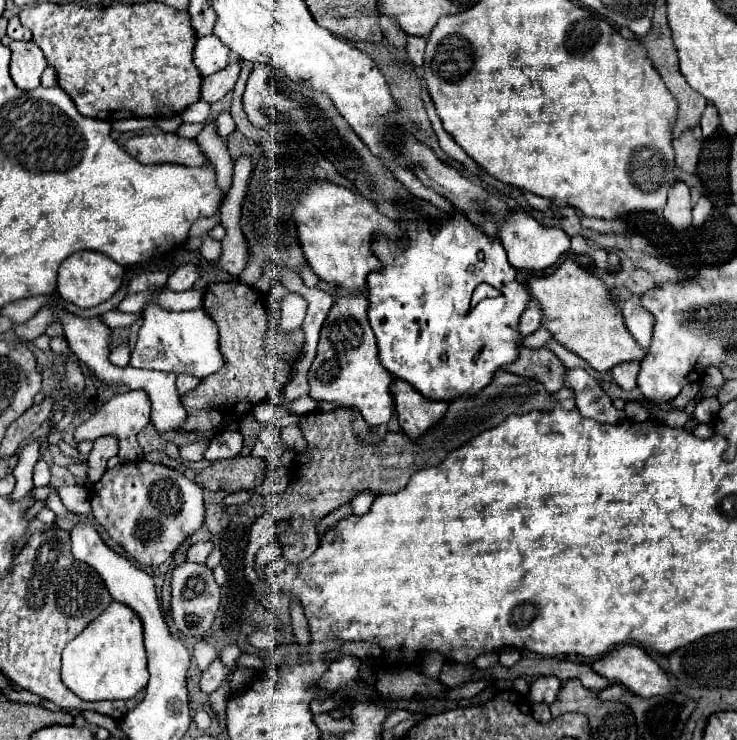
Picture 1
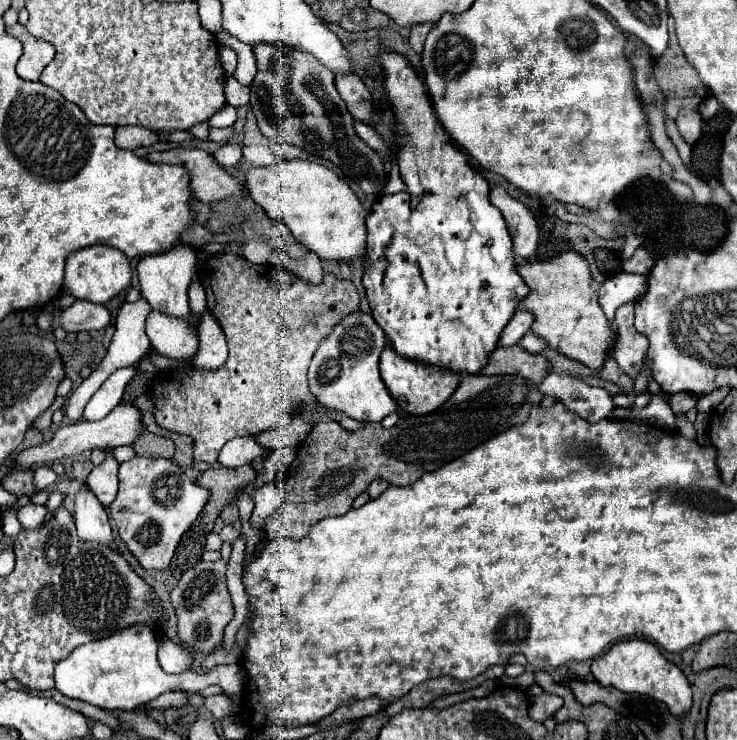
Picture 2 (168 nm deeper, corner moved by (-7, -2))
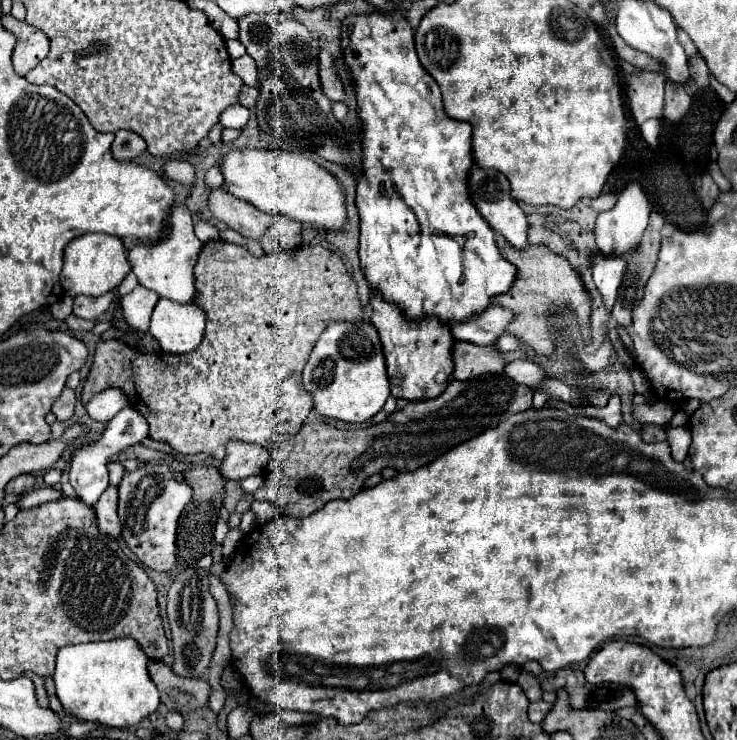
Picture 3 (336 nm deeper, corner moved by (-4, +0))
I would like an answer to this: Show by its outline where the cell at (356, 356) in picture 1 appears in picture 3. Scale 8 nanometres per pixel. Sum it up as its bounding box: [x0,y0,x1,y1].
[304,321,390,423]

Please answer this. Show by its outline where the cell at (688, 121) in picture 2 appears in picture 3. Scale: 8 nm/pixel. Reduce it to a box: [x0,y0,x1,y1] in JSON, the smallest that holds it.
[664,83,692,121]

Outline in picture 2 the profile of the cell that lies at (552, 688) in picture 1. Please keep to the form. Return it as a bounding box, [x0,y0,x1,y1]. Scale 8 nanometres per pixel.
[529,693,563,723]

